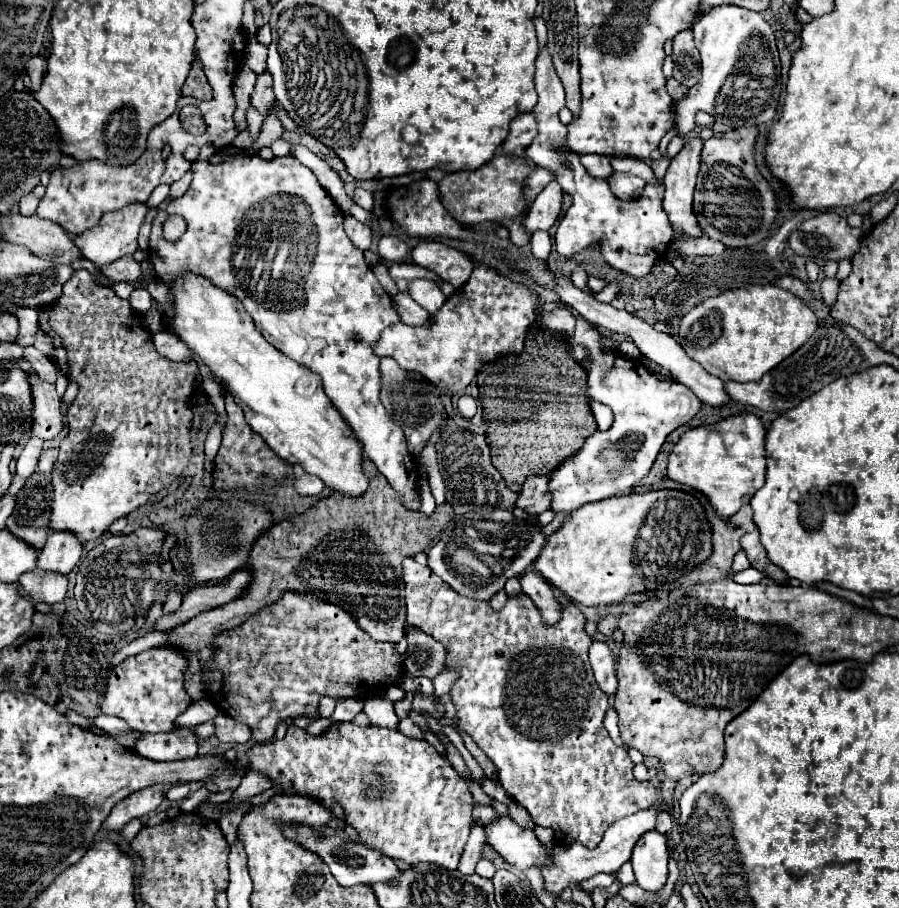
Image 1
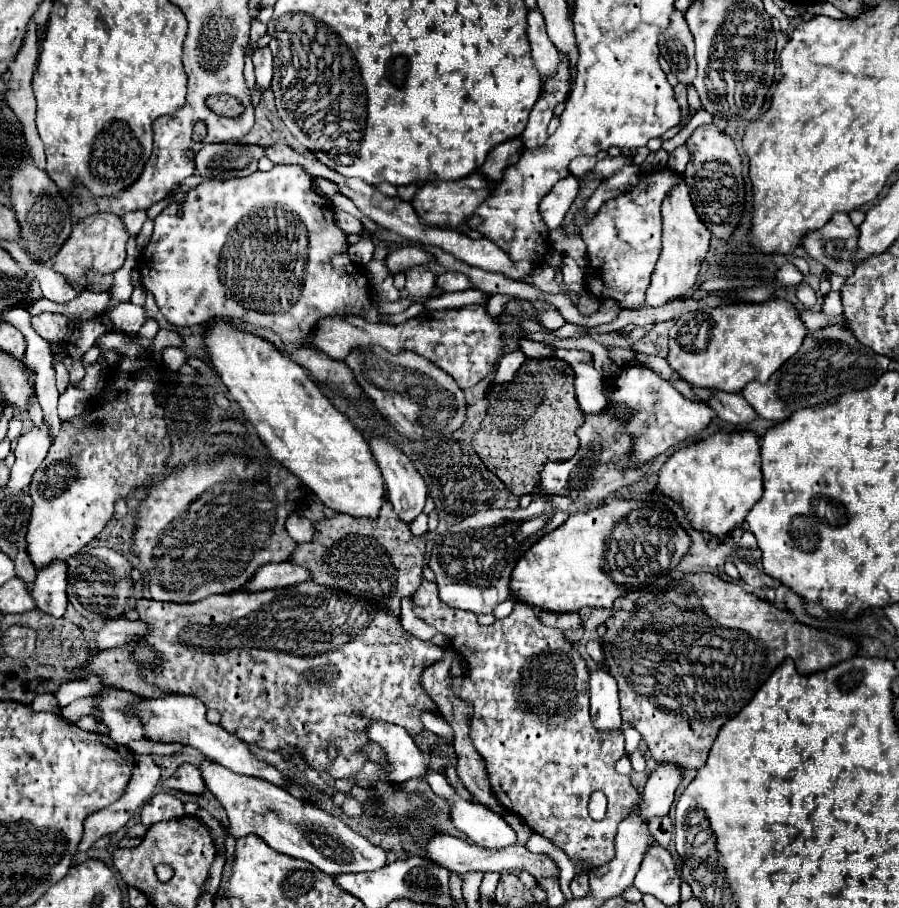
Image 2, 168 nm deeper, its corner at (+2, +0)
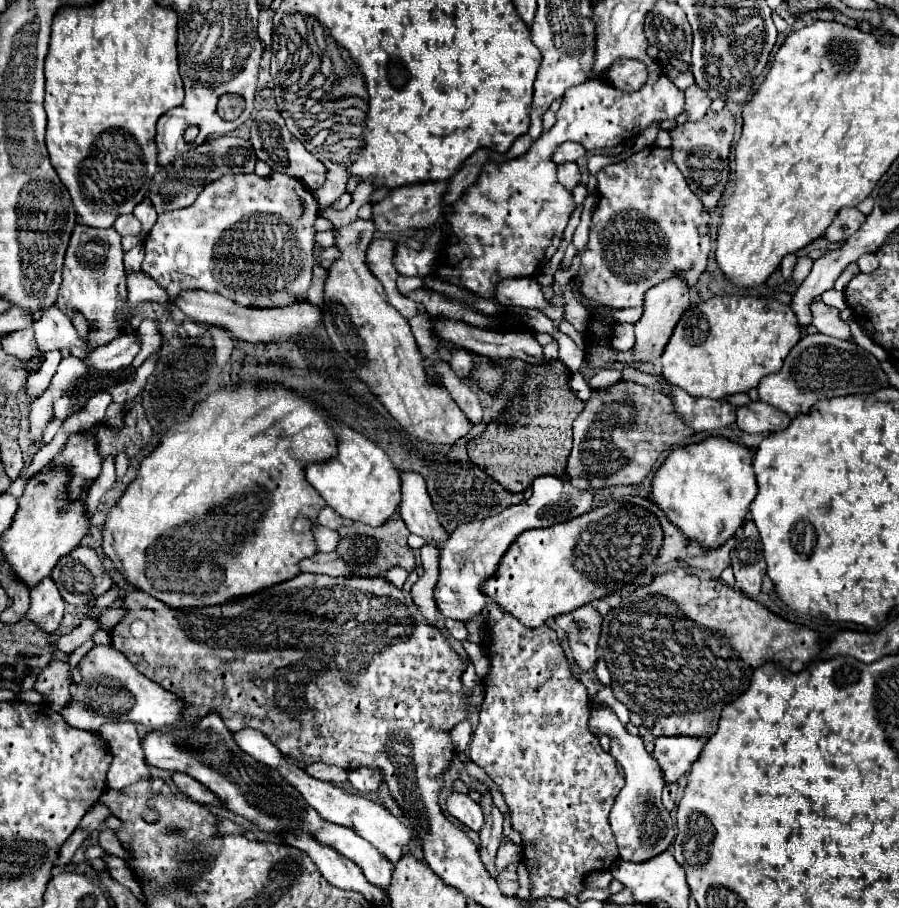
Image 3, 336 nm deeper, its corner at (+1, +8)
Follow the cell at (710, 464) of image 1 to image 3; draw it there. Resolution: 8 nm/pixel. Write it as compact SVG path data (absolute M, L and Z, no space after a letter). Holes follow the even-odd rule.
M708 436L698 444L680 446L658 468L652 480L652 500L690 540L698 540L706 548L722 546L744 522L758 494L752 458L752 448L722 436Z

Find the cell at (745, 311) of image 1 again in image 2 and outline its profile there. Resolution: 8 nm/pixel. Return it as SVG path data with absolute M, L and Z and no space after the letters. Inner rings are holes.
M771 298L765 304L731 304L719 308L707 308L697 312L687 312L677 318L677 324L669 330L669 366L695 388L715 388L723 392L741 392L745 384L757 380L767 382L769 376L779 370L779 366L789 360L799 348L807 330L799 320L797 308L781 298Z

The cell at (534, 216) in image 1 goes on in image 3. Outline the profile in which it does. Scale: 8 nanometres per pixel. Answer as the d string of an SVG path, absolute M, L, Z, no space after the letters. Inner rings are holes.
M566 162L566 164L560 164L558 166L558 182L568 192L572 192L580 184L580 170L578 170L576 162Z

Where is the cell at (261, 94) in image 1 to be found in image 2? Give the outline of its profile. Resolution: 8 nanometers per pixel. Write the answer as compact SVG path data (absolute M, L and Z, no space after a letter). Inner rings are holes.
M269 46L255 50L255 54L253 54L253 64L255 64L257 84L259 84L263 90L269 88L271 78L273 78L273 58L271 58Z

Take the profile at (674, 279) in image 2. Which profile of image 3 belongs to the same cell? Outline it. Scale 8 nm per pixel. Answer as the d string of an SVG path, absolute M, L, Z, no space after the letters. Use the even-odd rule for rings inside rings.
M674 272L674 276L662 280L662 284L656 284L646 292L644 314L634 324L634 332L636 332L634 362L652 362L658 354L662 354L676 322L680 320L680 316L688 308L688 304L690 304L690 288L686 288L686 278L682 276L682 272Z

